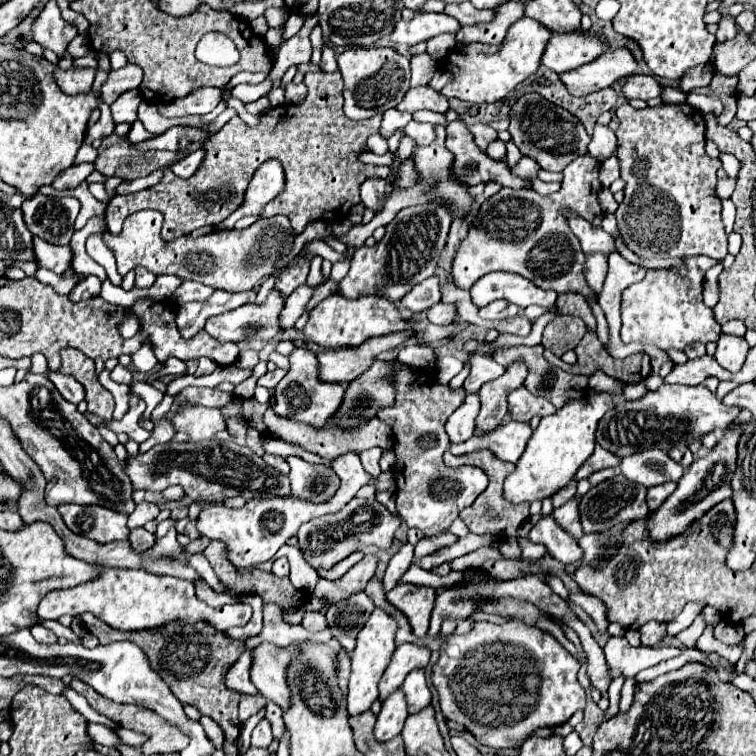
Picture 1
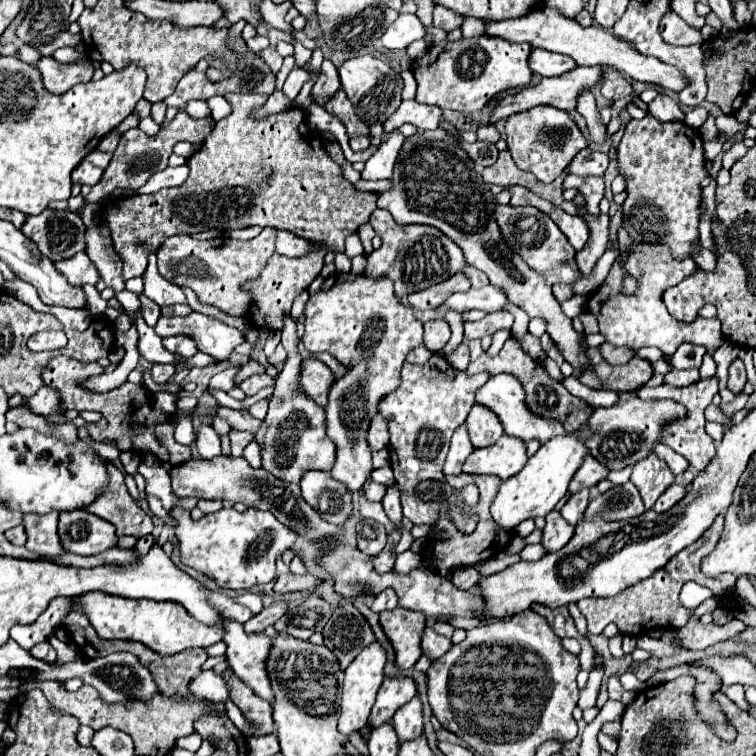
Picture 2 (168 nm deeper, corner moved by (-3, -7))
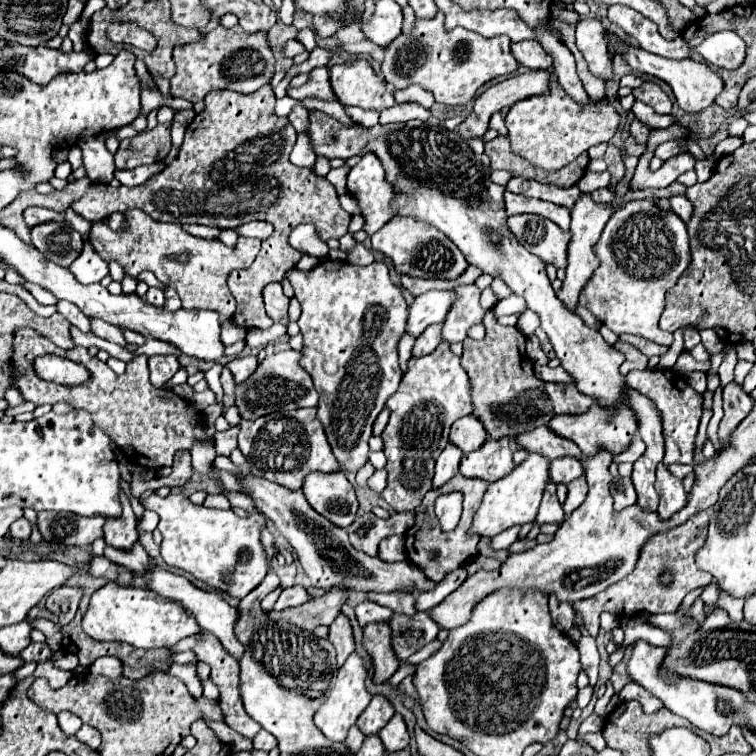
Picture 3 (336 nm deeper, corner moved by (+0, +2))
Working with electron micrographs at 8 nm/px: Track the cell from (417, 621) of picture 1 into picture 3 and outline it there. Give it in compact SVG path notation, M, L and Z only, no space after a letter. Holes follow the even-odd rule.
M370 624L370 628L364 628L362 646L372 658L372 666L374 666L372 680L376 684L386 682L398 670L398 662L394 660L394 652L390 648L390 626Z

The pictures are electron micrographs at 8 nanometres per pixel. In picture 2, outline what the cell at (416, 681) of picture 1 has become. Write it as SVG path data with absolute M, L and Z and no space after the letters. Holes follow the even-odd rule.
M415 695L409 703L405 703L401 709L397 709L393 717L393 725L399 737L399 743L409 741L417 737L423 731L423 705L419 695Z

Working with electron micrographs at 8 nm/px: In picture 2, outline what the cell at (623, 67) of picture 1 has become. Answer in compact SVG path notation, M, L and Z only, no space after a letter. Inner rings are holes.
M583 65L583 67L577 67L577 69L569 71L569 73L563 73L561 77L543 77L541 83L535 85L535 87L527 87L517 95L505 95L499 101L497 109L493 111L491 123L499 121L499 119L507 119L513 113L527 111L527 109L537 107L537 105L551 105L551 107L557 107L561 111L571 111L571 109L577 107L577 99L583 93L583 89L593 89L601 81L601 77L603 77L603 67L599 67L599 65L597 67L585 67Z

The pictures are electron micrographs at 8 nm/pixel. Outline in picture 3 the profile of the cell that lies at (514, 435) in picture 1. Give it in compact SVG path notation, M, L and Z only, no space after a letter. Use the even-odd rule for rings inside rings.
M508 438L502 440L486 440L478 452L470 456L462 456L460 460L460 474L468 478L480 478L484 482L496 482L510 474L514 468L512 464L512 448Z

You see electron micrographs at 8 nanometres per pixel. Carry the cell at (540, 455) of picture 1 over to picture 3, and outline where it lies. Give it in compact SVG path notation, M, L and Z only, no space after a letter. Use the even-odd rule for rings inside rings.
M530 454L508 476L490 484L480 508L474 514L470 534L476 534L480 538L494 538L502 530L508 530L510 526L516 526L516 524L522 526L526 522L534 522L536 514L538 514L540 500L542 500L542 492L548 484L548 464L550 464L550 460L546 460L544 456Z

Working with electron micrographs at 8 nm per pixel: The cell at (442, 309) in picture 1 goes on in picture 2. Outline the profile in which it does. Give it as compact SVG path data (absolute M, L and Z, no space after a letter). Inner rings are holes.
M425 321L425 347L433 353L439 353L451 337L451 327L447 321Z

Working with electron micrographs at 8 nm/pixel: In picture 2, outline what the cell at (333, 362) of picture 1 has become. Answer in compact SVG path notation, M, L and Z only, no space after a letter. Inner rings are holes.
M305 359L303 371L301 371L301 385L317 405L327 405L327 393L335 383L333 371L319 359Z

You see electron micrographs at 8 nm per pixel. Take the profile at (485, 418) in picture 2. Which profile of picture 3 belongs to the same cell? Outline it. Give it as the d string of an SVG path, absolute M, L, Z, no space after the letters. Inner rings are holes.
M466 416L452 426L450 442L458 446L464 454L474 452L486 442L486 430L482 428L480 420L474 420L474 416Z

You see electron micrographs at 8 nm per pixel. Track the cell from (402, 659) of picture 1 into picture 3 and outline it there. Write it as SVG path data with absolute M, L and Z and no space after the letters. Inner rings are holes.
M374 696L372 702L368 704L368 708L362 712L362 716L358 718L356 726L360 728L360 732L364 736L374 736L378 734L384 724L394 716L394 708L392 704L384 698L384 696Z

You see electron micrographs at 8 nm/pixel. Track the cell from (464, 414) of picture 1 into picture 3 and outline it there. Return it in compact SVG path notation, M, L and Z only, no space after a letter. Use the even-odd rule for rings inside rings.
M448 444L444 448L444 452L440 454L440 458L436 460L436 472L434 472L432 488L444 486L452 476L458 474L460 458L462 458L462 452L458 452L458 448L454 448L454 444Z

